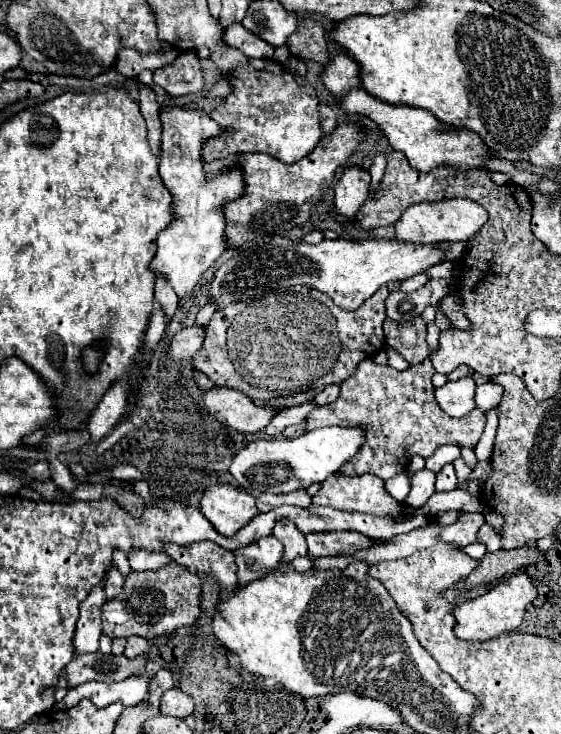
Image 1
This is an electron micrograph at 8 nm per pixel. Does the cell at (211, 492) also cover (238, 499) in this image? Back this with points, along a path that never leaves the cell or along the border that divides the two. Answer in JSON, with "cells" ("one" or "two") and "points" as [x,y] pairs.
{"cells":"one","points":[[238,501]]}

